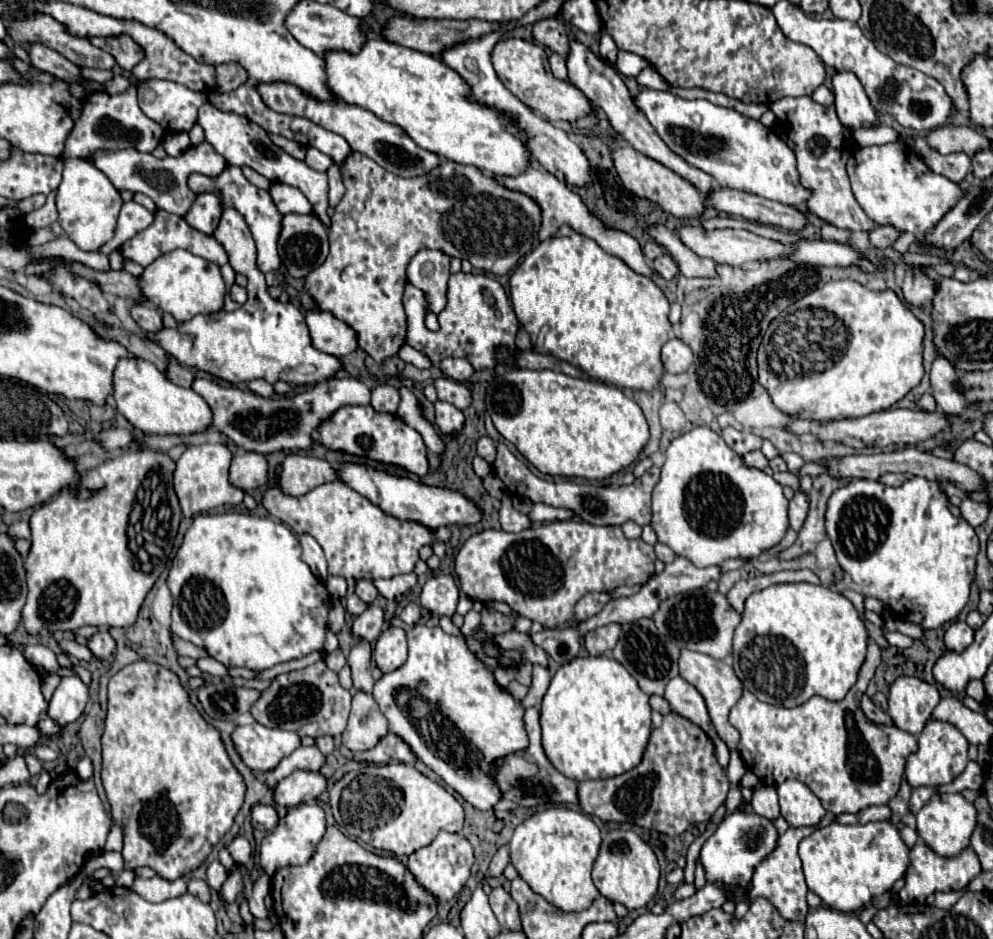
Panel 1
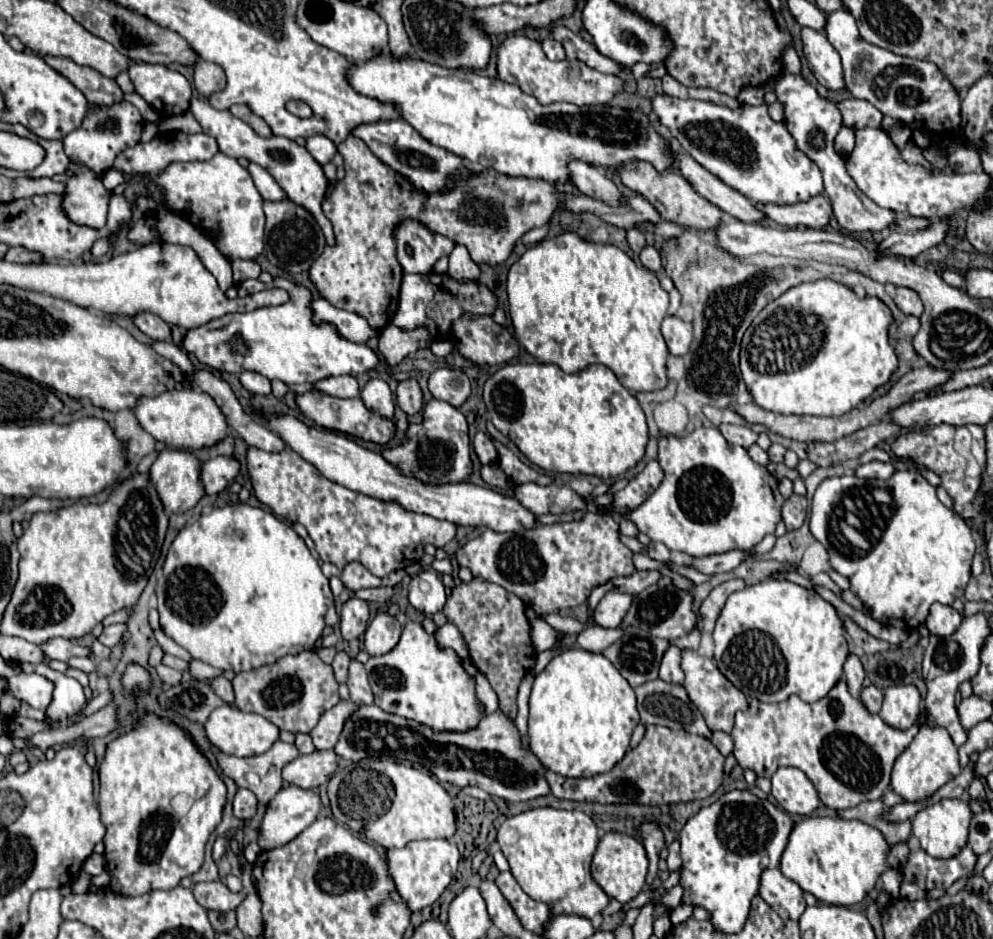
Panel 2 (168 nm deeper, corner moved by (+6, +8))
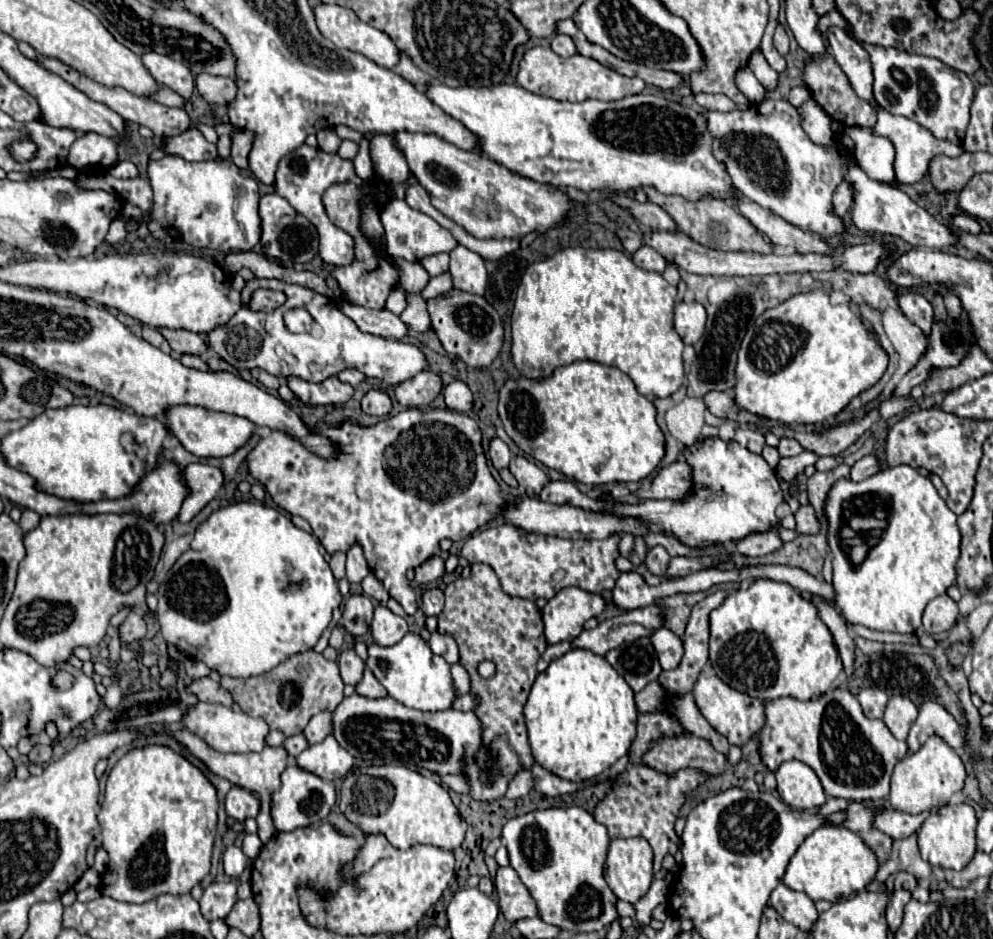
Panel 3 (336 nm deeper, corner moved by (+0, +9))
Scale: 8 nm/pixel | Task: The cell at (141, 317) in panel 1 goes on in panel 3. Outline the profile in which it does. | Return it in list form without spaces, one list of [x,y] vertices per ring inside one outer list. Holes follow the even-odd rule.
[[[160,328],[160,332],[168,340],[172,350],[176,350],[178,354],[200,356],[202,352],[208,350],[208,344],[200,334],[194,334],[194,332],[188,332],[188,330],[168,330],[168,328]]]

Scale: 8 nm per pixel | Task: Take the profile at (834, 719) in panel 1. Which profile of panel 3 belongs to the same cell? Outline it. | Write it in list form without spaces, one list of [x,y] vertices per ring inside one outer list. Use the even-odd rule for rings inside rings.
[[[828,690],[824,698],[800,702],[796,698],[778,698],[766,704],[766,724],[760,730],[762,760],[776,770],[786,760],[808,764],[820,778],[826,796],[846,800],[878,800],[890,792],[890,774],[908,746],[896,740],[882,720],[870,720],[848,690]]]

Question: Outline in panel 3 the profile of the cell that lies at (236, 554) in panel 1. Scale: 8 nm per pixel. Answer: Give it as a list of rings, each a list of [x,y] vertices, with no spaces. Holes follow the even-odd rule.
[[[238,502],[238,504],[232,504],[232,506],[226,506],[226,508],[212,512],[210,518],[198,526],[190,548],[176,560],[176,564],[168,572],[166,582],[162,582],[156,596],[158,596],[158,622],[160,622],[160,630],[162,630],[164,640],[168,644],[178,646],[190,658],[204,662],[208,668],[216,670],[218,674],[236,676],[236,678],[260,676],[260,674],[272,670],[274,666],[278,666],[280,662],[288,660],[292,654],[306,652],[306,650],[314,648],[314,644],[318,642],[318,638],[322,636],[326,626],[330,624],[334,608],[340,606],[342,602],[342,595],[338,592],[337,581],[332,576],[332,570],[318,550],[318,538],[296,528],[292,524],[292,520],[288,520],[278,510],[262,506],[262,504],[254,504],[254,502]]]

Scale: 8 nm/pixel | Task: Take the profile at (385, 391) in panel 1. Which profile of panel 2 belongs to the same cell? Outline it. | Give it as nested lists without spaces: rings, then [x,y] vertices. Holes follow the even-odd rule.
[[[370,379],[366,383],[366,387],[360,393],[366,409],[370,409],[372,413],[378,413],[386,419],[394,417],[394,399],[392,399],[392,391],[388,387],[386,381],[382,379]]]

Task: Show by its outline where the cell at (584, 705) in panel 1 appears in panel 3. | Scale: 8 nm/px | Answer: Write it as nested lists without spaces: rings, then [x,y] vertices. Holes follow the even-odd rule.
[[[572,648],[540,672],[524,704],[524,720],[534,760],[548,772],[570,780],[590,780],[626,756],[636,736],[634,692],[626,680],[590,650]]]

